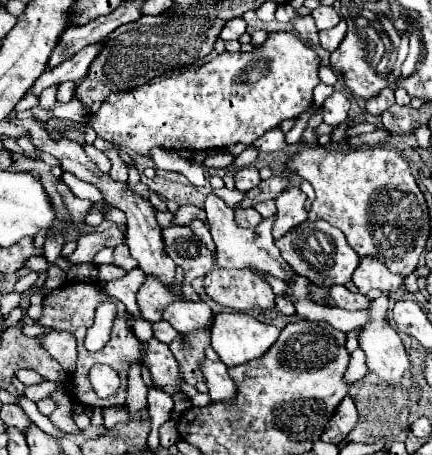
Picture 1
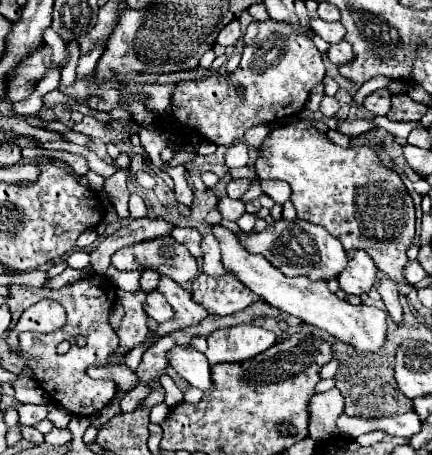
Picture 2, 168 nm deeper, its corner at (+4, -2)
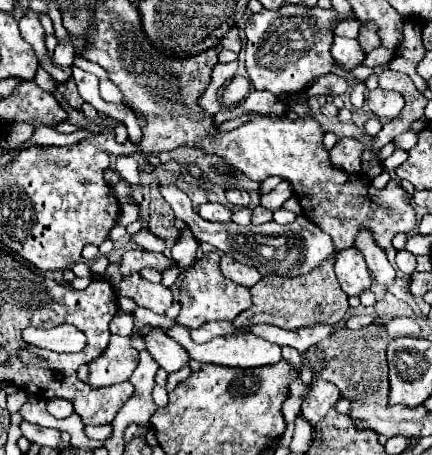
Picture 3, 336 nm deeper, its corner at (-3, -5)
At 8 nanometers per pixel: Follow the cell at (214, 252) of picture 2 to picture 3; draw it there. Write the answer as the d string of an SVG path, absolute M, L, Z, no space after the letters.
M223 253L221 255L221 273L227 279L231 279L231 281L235 281L239 285L245 285L245 287L253 287L263 277L257 269L235 261L229 253Z

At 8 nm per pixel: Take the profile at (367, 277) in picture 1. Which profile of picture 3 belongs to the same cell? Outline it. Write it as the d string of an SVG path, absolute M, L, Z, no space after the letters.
M357 249L339 251L335 259L335 275L341 283L341 289L351 297L359 297L371 287L371 273L363 261L363 253Z

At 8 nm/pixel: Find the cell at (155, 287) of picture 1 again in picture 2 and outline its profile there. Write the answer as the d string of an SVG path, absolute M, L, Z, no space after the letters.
M118 292L116 294L116 304L120 304L124 308L124 318L116 330L118 334L118 348L114 350L114 354L108 358L108 364L120 364L122 358L134 350L138 344L144 342L146 334L148 334L148 326L146 320L148 316L144 314L144 292Z

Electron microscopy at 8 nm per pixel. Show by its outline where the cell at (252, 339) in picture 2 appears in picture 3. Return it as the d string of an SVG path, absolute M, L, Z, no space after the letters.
M175 325L171 329L165 331L169 337L173 337L177 343L181 343L183 347L187 347L191 359L199 361L199 363L215 363L215 365L225 365L225 367L261 367L261 365L273 365L281 359L281 347L275 343L269 343L261 337L255 335L231 335L231 337L213 337L209 343L195 343L189 339L187 329L183 329L181 325Z

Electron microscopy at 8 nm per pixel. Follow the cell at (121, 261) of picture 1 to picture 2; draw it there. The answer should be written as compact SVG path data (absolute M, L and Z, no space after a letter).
M170 236L120 248L112 256L112 266L122 272L152 268L178 284L184 284L198 274L196 258L186 250L186 246L174 242Z

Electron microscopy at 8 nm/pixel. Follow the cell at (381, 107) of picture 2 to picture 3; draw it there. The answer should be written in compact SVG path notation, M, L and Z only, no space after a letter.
M381 87L369 91L369 95L367 95L367 107L369 107L381 121L391 121L391 119L395 119L395 117L401 113L403 105L405 105L405 101L403 101L403 97L401 97L399 93L395 93L395 91L385 91L385 89L381 89Z

